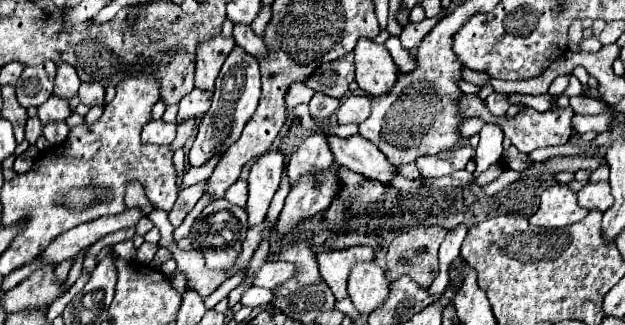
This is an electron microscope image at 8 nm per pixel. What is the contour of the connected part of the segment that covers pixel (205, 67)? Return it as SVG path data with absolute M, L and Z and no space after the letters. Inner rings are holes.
M218 36L206 42L200 42L196 48L196 86L200 90L214 92L214 82L220 74L220 68L234 48L234 40Z

